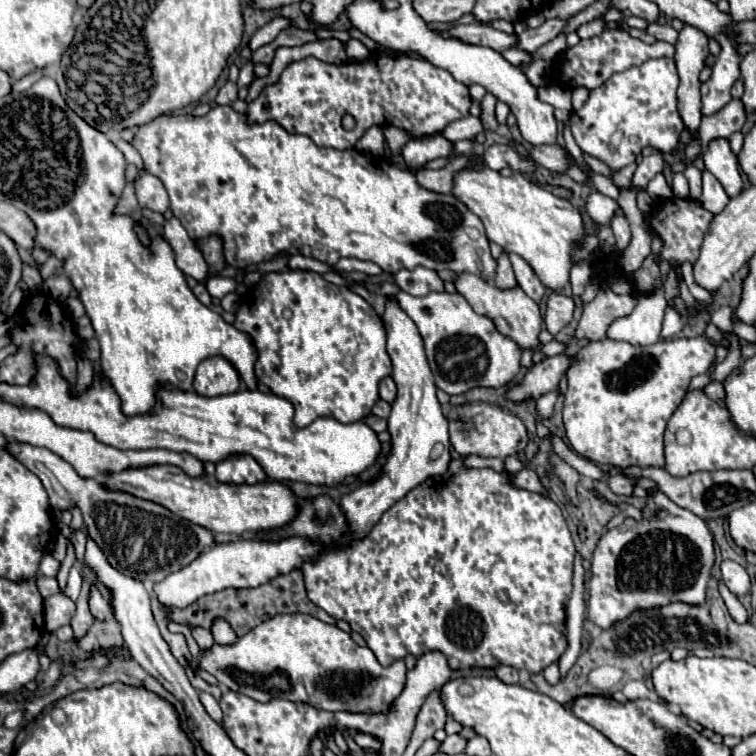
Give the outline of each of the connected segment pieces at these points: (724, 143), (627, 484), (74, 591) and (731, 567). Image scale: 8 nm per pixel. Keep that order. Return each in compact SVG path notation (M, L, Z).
M712 140L708 144L708 168L716 168L716 180L722 184L724 192L732 198L742 192L742 176L738 170L736 154L730 150L728 140Z
M612 468L610 470L610 478L608 478L608 484L612 488L612 492L616 494L624 494L624 496L630 496L632 494L632 488L634 488L634 478L628 478L628 476L622 476L618 472L618 468Z
M72 566L70 574L68 574L68 586L66 586L66 596L70 600L76 600L80 596L80 588L82 588L82 576L80 576L80 568Z
M724 560L720 570L722 570L722 580L732 594L736 594L738 598L744 594L750 594L750 576L738 562Z

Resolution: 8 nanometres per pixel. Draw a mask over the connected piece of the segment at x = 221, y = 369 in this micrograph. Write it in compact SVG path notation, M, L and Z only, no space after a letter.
M206 358L198 364L196 368L196 378L194 378L194 392L200 396L222 396L230 392L240 390L240 378L234 366L222 358Z

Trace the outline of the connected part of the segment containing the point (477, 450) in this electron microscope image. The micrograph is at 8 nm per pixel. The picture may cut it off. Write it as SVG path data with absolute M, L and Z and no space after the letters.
M488 402L454 406L448 414L448 422L450 422L450 442L454 450L462 456L476 454L482 458L492 458L492 456L506 458L506 456L518 454L528 442L524 424L510 412L504 412L502 408L492 406Z

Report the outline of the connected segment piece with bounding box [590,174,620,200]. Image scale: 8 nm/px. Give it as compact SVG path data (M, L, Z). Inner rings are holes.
M592 174L590 176L590 184L598 190L598 192L602 192L604 196L610 196L610 198L618 198L618 194L620 194L620 190L614 186L614 182L610 180L610 178L604 178L604 176L600 176L600 174Z

